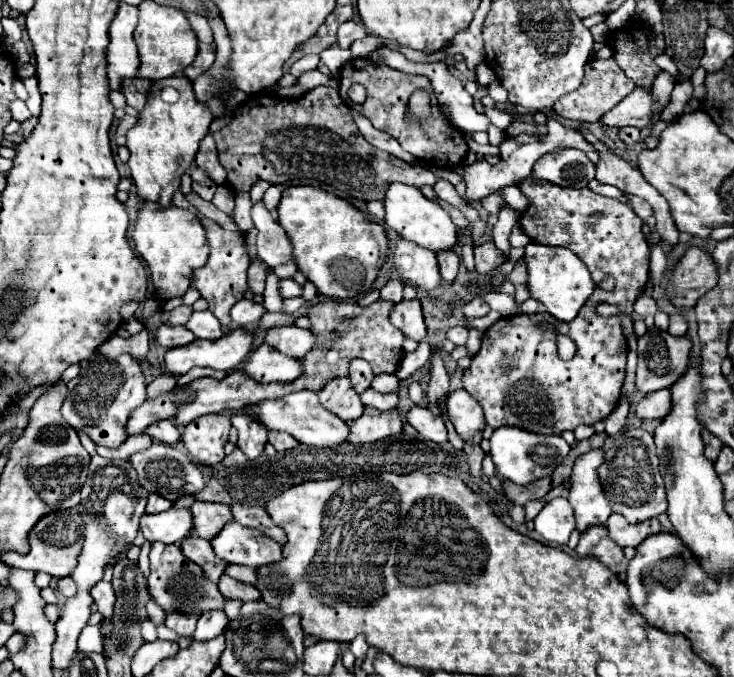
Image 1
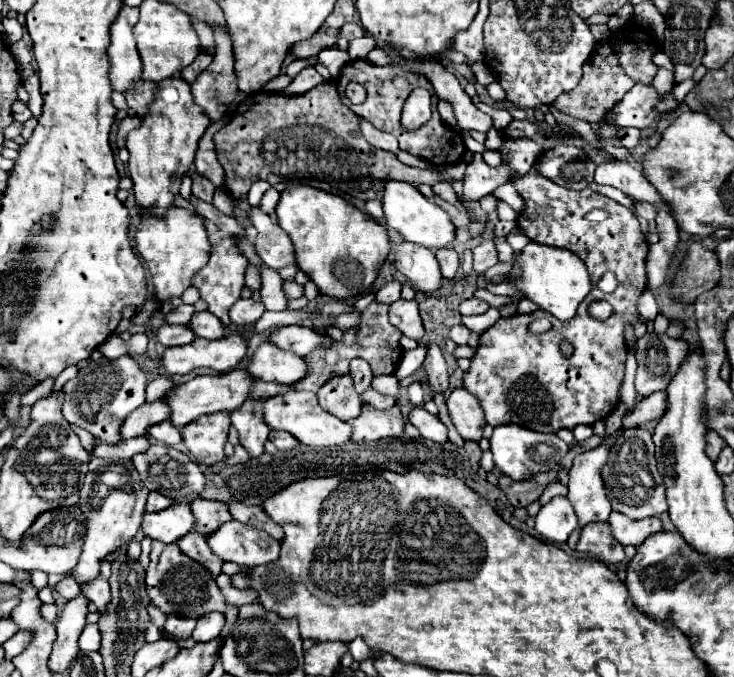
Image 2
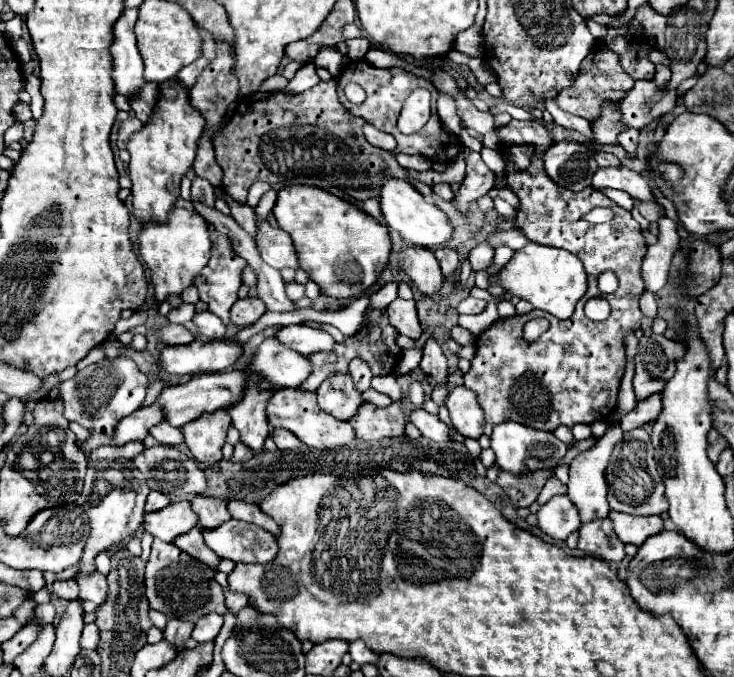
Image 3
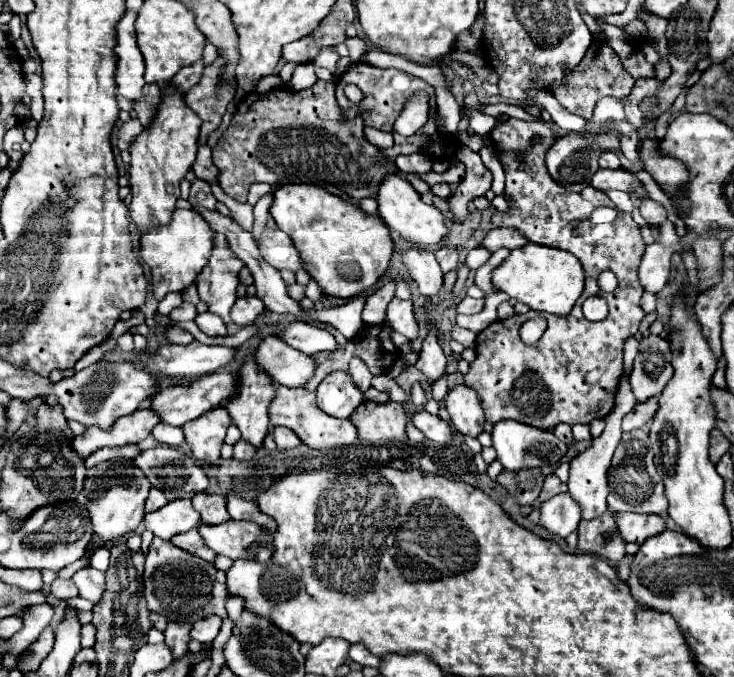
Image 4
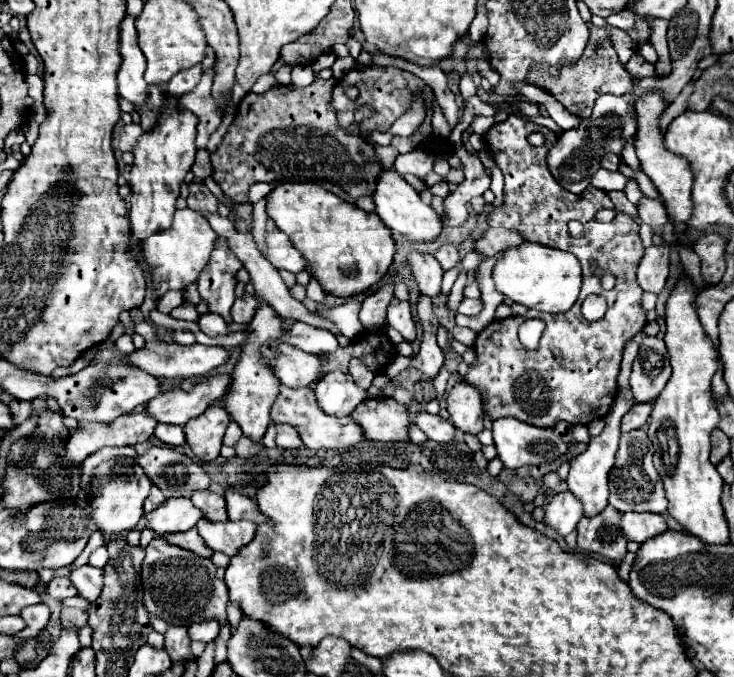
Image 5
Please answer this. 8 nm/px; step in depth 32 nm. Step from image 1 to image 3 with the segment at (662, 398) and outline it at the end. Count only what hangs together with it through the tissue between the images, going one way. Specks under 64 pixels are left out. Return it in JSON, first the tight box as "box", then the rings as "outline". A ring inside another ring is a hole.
{"box":[620,394,660,430],"outline":[[[654,394],[642,402],[636,404],[636,408],[632,412],[628,412],[626,416],[622,416],[620,424],[622,424],[622,430],[634,430],[634,428],[640,428],[642,424],[648,424],[648,422],[654,422],[658,412],[660,412],[660,394]]]}

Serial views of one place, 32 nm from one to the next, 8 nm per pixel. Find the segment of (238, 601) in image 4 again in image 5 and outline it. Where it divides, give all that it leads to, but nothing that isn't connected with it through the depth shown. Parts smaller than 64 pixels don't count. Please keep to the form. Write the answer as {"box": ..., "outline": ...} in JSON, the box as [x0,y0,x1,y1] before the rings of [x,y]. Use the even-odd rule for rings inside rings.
{"box":[227,602,242,634],"outline":[[[229,602],[227,604],[227,619],[231,626],[232,634],[238,627],[238,623],[241,620],[241,618],[242,618],[242,613],[238,604],[236,604],[236,602]]]}

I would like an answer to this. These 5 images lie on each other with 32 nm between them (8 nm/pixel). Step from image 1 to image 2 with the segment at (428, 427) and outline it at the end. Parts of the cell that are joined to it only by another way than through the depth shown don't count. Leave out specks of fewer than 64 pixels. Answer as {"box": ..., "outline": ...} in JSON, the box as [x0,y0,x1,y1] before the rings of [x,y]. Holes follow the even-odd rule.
{"box":[408,408,448,443],"outline":[[[412,408],[408,420],[420,430],[420,436],[435,443],[445,443],[448,441],[448,429],[438,416],[432,416],[424,408]]]}

